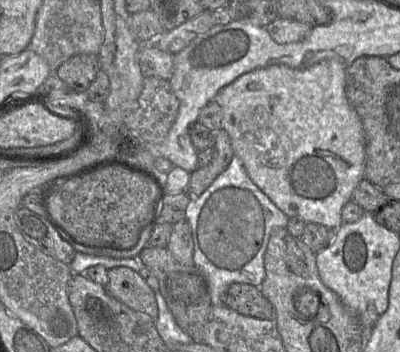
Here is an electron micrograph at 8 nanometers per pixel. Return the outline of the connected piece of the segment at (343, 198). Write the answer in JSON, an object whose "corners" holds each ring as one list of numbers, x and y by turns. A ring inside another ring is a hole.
{"corners":[[324,59,302,68,286,65,273,65,259,68,239,76,234,82,223,87,214,100,222,109,222,129,231,140,234,155,238,156,254,184,289,218,302,218,306,223,315,222,330,229,338,229,343,224,342,209,352,200,353,192,364,178,366,145,363,126,355,110,349,104,345,94,346,66,337,59]]}

